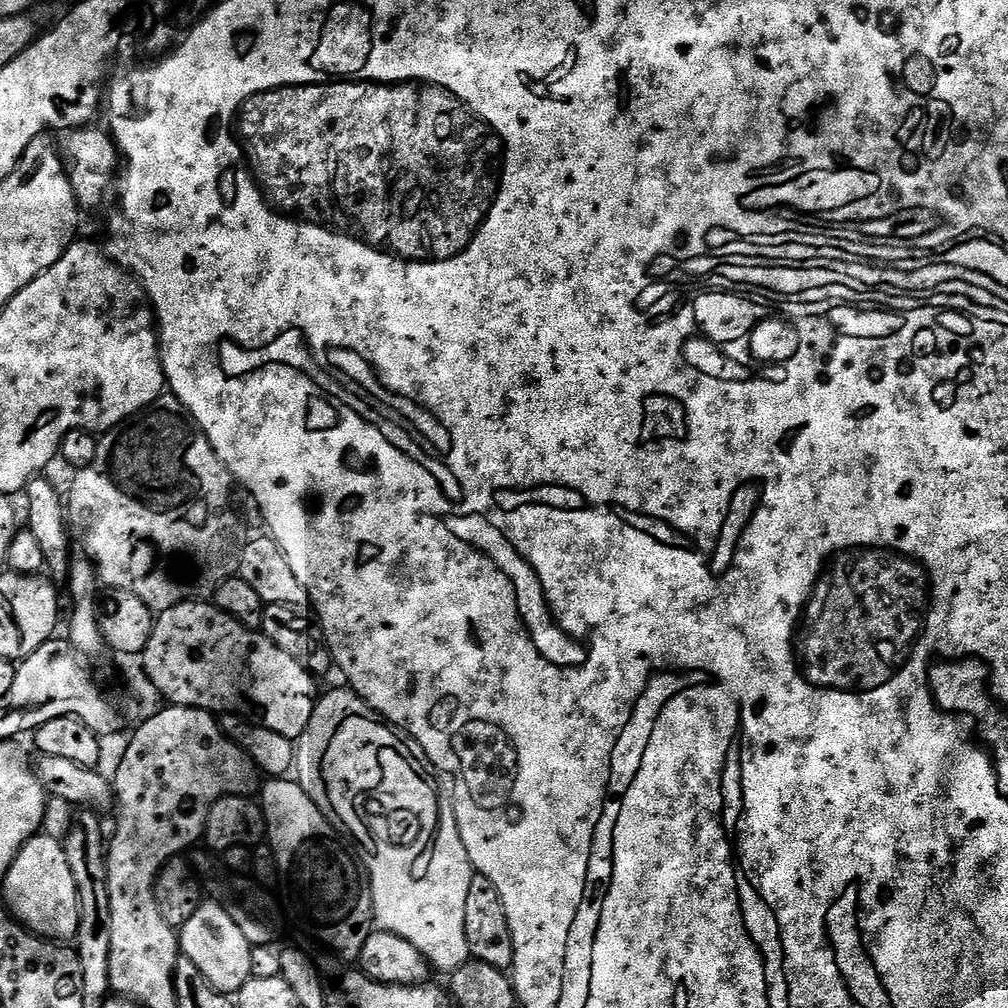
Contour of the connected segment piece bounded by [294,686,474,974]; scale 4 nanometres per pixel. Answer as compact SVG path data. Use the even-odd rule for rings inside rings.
M344 686L334 689L333 692L326 693L325 696L323 693L317 699L316 709L312 711L310 722L295 745L295 750L295 779L302 786L302 790L306 790L308 797L319 806L324 817L336 827L336 831L350 842L361 865L366 869L368 885L372 887L372 914L375 927L381 932L389 932L398 938L406 938L406 942L410 942L410 946L414 946L428 959L429 965L435 971L437 968L438 971L445 972L445 974L457 972L470 959L468 943L466 942L466 897L470 890L474 869L470 862L470 854L466 854L466 846L462 846L462 834L458 834L454 810L452 807L446 806L445 801L444 804L440 801L440 792L436 789L435 778L437 779L437 777L434 775L432 765L428 763L428 759L424 756L423 750L416 745L411 736L407 734L401 735L391 724L378 718L374 709L365 700ZM414 827L416 827L416 830L413 832L412 837L402 841L401 844L396 840L391 840L392 828Z

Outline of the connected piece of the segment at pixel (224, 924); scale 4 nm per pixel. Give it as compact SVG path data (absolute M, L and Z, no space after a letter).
M201 902L194 914L190 914L190 918L186 918L184 925L179 928L178 935L182 955L190 958L194 966L198 966L206 982L210 982L216 992L235 994L247 980L252 979L250 954L253 945L249 944L246 935L242 934L238 923L234 922L224 904Z

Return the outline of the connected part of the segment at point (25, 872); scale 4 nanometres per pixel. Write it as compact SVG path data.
M37 834L30 837L2 882L3 903L9 913L27 931L53 942L75 941L79 922L78 890L64 849L61 841L49 836Z

